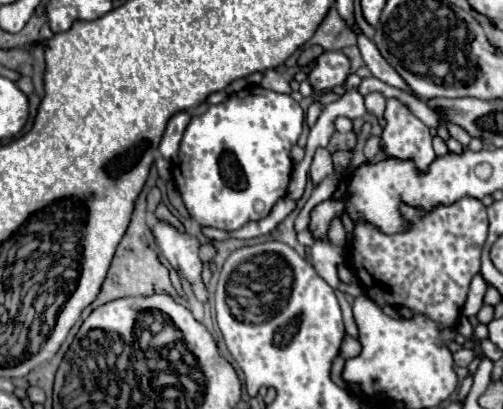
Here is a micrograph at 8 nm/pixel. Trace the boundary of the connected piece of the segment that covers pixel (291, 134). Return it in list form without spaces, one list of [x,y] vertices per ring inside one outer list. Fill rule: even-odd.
[[[247,85],[243,92],[229,96],[221,104],[209,106],[201,116],[195,116],[185,128],[177,162],[171,166],[173,180],[181,192],[181,198],[201,226],[213,226],[219,230],[237,230],[251,220],[265,218],[275,202],[287,194],[291,178],[291,146],[303,128],[303,110],[287,94],[265,90],[260,85]]]

